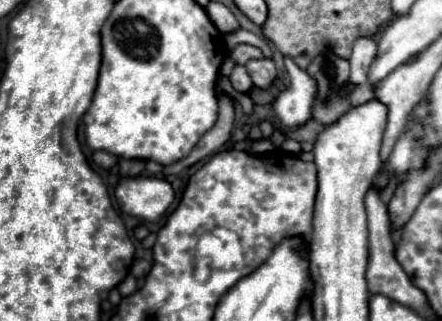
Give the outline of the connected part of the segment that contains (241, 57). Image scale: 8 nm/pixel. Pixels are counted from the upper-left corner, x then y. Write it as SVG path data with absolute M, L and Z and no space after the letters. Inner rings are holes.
M237 44L237 46L229 52L229 56L231 56L237 64L245 64L245 62L251 60L251 58L263 58L261 50L255 48L255 46L249 46L249 44Z

